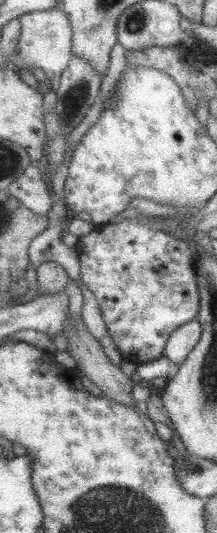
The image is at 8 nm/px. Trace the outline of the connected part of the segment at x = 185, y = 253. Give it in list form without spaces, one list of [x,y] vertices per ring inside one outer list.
[[[133,218],[121,219],[118,223],[108,222],[107,224],[101,224],[99,226],[94,226],[92,231],[89,231],[87,235],[79,238],[75,249],[78,254],[77,264],[80,267],[80,279],[83,285],[93,293],[102,319],[108,331],[108,335],[111,337],[115,347],[119,351],[124,363],[130,368],[133,365],[139,365],[140,363],[145,363],[148,360],[158,358],[162,355],[167,341],[168,335],[177,327],[191,321],[191,319],[196,319],[197,312],[199,311],[199,294],[197,294],[197,282],[195,282],[195,272],[193,272],[193,265],[195,265],[195,255],[197,255],[197,250],[195,250],[195,245],[192,241],[183,240],[181,237],[175,234],[167,234],[161,231],[154,231],[153,229],[148,229],[149,227],[145,225],[139,225],[137,221]]]

